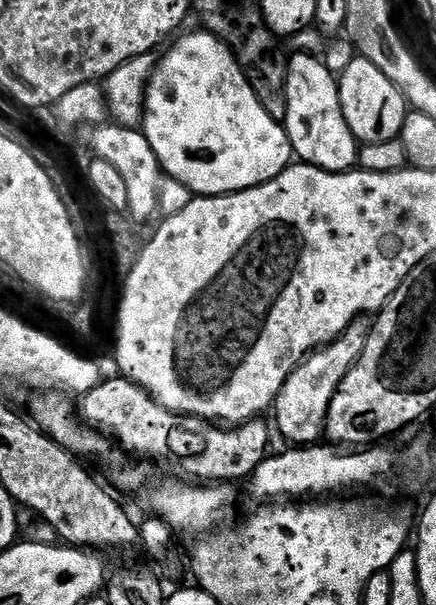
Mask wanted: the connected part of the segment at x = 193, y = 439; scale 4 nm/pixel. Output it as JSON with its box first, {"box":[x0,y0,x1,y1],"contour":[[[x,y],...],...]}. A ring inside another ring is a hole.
{"box":[78,377,269,485],"contour":[[[123,377],[115,378],[105,378],[93,391],[87,392],[81,398],[84,400],[78,403],[78,411],[85,424],[107,433],[125,452],[133,451],[144,459],[161,459],[176,470],[173,472],[204,485],[232,485],[235,479],[247,480],[269,454],[268,427],[263,418],[257,417],[239,425],[217,425],[211,419],[200,419],[197,415],[173,415],[136,383]]]}

